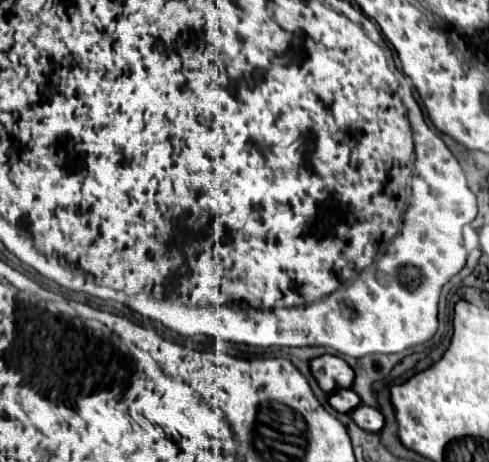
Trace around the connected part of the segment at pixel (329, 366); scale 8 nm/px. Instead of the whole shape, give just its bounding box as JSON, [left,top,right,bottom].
[310,355,354,393]

